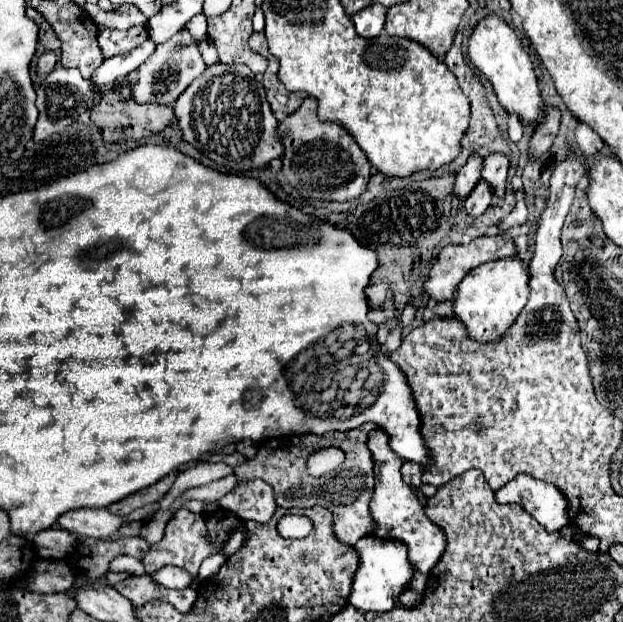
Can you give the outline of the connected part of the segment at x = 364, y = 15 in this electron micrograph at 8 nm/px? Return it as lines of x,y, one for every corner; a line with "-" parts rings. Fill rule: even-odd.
380,4
364,8
362,12
356,12
352,16
356,32
362,38
376,38
384,30
384,18
386,18
386,8

